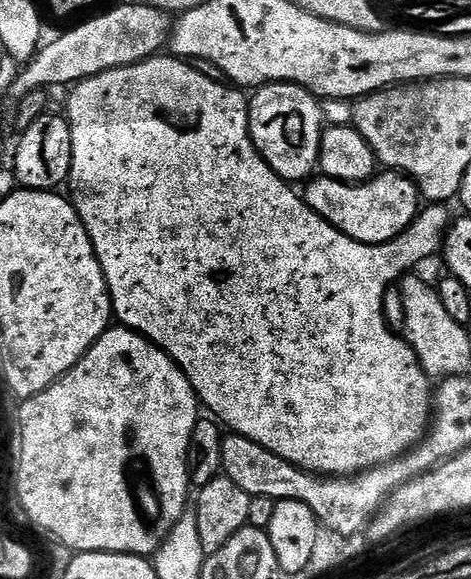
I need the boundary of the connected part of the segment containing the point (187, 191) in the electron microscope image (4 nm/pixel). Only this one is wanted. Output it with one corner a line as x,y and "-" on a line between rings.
158,54
151,59
142,60
138,64
126,65
123,68
108,69
107,72
98,73
81,80
69,89
70,97
66,100
64,115
72,130
72,166
70,167
70,178
68,181
69,199
72,201
76,214
88,234
88,238
94,247
96,258
102,267
102,273
106,279
106,288
110,292
110,307
117,323
123,328
130,328
134,332
146,337
152,343
167,352
178,365
178,369
188,378
188,382
193,386
194,392
198,396
201,407
206,408
213,419
221,422
231,433
248,438
268,450
272,450
280,458
292,462
296,467
305,469
306,472
316,472
323,476
353,476
355,472
364,472
367,468
375,468
377,464
386,464
389,460
396,460
399,456
409,452
415,444
421,441
426,435
432,419
432,380
427,376
426,371
418,361
416,350
406,341
395,329
388,326
384,318
384,294
386,289
391,287
399,278
407,275
411,271
410,264
418,264
421,260
426,260
429,256
434,256
443,251
446,232
452,223
449,207
441,203
434,202
423,207
415,217
414,221
398,237
392,238
383,244
368,245
364,242
353,240
348,234
342,233
336,226
328,223
320,214
316,213
306,205
305,199
293,192
291,185
287,181
280,179
264,162
264,158
256,150
254,139
250,137
250,106
248,96
245,91
234,86
227,86
221,79
213,80
210,76
205,76
202,72
197,72
197,67
191,66
185,59
175,58
170,54

